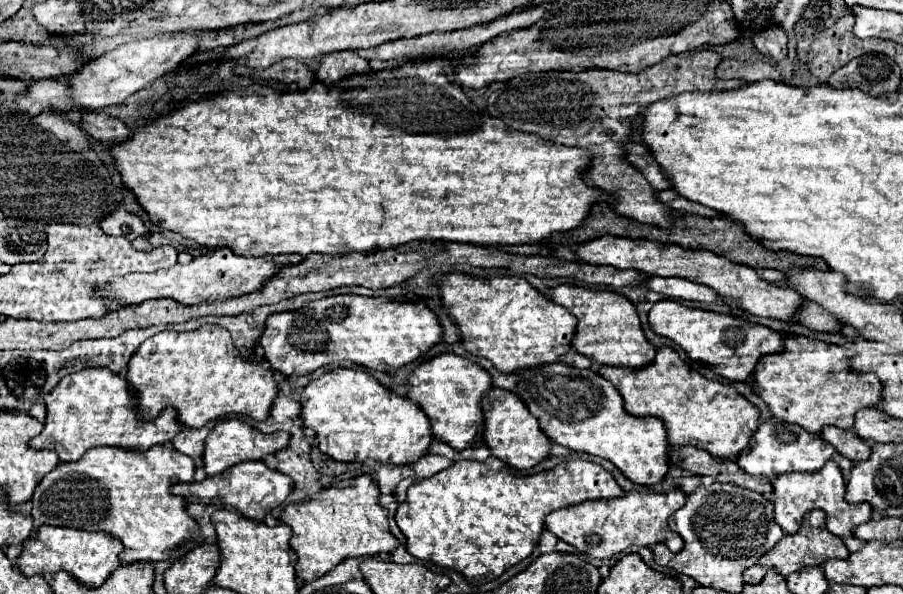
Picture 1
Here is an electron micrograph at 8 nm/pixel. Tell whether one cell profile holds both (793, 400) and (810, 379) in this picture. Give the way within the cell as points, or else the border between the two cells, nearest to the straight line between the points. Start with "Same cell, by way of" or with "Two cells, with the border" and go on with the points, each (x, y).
Same cell, by way of (803, 388)

